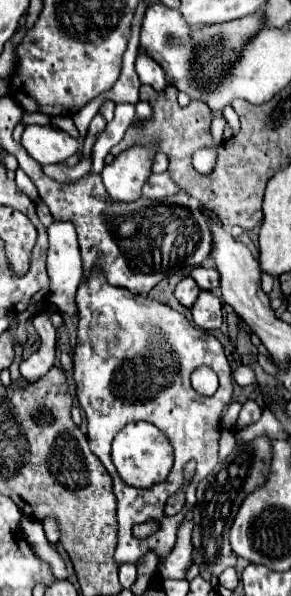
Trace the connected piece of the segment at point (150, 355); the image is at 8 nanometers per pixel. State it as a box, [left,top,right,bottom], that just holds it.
[74,269,232,563]

